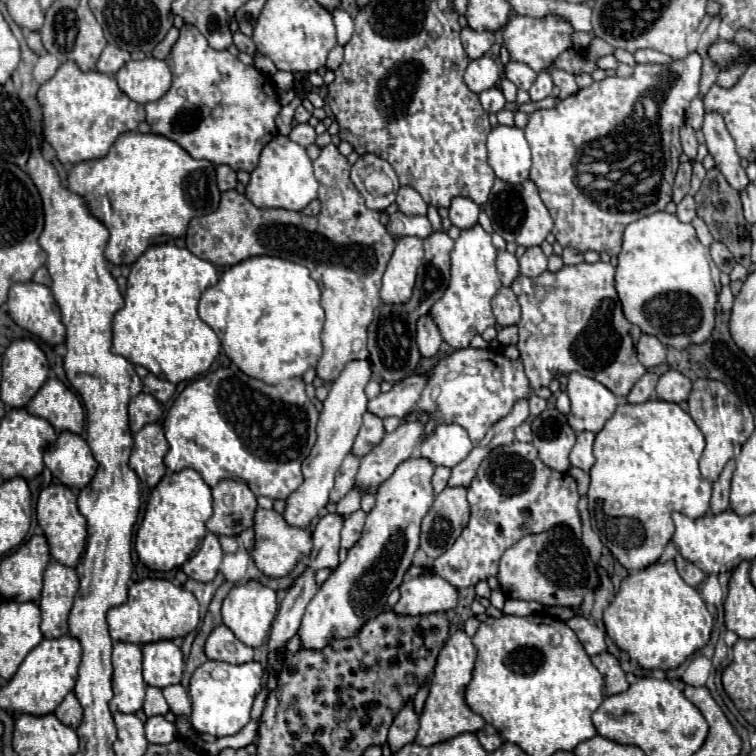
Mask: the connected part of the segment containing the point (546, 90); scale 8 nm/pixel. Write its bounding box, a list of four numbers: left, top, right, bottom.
[530,71,552,101]

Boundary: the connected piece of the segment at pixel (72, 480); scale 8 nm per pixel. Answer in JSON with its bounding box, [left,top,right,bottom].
[44,431,98,489]

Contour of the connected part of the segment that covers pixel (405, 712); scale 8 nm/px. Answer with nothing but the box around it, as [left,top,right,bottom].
[388,701,418,753]

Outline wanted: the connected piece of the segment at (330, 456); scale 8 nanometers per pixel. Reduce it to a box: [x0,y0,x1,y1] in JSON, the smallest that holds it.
[284,361,370,527]

